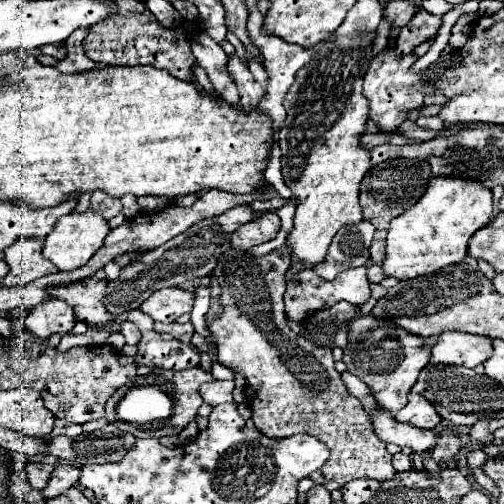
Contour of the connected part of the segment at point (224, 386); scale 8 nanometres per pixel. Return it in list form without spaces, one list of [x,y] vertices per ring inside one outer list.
[[[212,381],[212,383],[200,385],[198,393],[206,403],[220,405],[220,403],[232,401],[232,389],[234,389],[234,381]]]

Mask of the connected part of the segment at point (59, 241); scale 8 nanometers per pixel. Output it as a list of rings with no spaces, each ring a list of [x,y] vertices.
[[[90,209],[84,213],[72,213],[72,215],[62,217],[56,223],[52,233],[44,241],[42,253],[46,259],[50,259],[58,267],[58,271],[74,271],[88,263],[88,259],[102,247],[108,233],[110,233],[110,225],[108,225],[108,219],[104,219],[102,215]]]

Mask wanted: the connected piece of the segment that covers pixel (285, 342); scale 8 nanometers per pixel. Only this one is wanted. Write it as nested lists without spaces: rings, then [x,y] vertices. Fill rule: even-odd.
[[[286,245],[262,257],[250,255],[248,249],[230,247],[230,251],[220,257],[212,273],[222,289],[220,313],[214,319],[206,319],[206,327],[214,337],[218,349],[218,361],[246,375],[248,387],[244,389],[244,395],[248,399],[246,403],[252,409],[252,421],[258,431],[274,439],[282,439],[294,433],[308,433],[330,449],[330,461],[310,475],[314,483],[324,485],[328,481],[338,481],[340,485],[346,485],[352,479],[386,481],[396,475],[396,469],[392,467],[392,455],[386,451],[386,443],[382,443],[374,435],[370,417],[366,415],[362,403],[356,397],[352,397],[344,387],[340,373],[334,369],[332,349],[320,347],[314,341],[310,341],[310,351],[308,351],[306,343],[300,343],[300,337],[286,323],[282,295],[286,291],[284,275],[288,269],[290,269],[290,255],[286,253]]]

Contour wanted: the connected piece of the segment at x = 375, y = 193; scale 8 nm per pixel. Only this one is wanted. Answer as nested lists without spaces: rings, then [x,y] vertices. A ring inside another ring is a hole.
[[[398,159],[398,161],[382,161],[382,165],[374,165],[366,177],[362,179],[360,185],[360,205],[364,211],[364,219],[372,221],[376,227],[376,237],[372,241],[370,253],[372,253],[372,263],[382,265],[384,261],[384,247],[386,247],[386,231],[390,227],[390,221],[410,209],[426,191],[428,181],[432,179],[430,163],[428,161],[418,161],[418,159]]]

